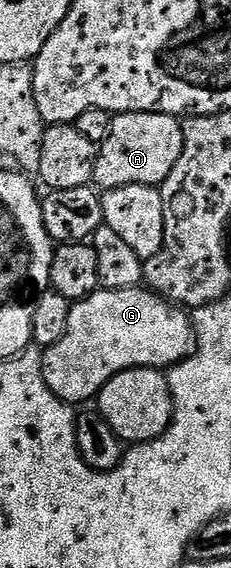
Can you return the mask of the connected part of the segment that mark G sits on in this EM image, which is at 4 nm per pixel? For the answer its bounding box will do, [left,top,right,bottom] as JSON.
[43,288,194,404]

